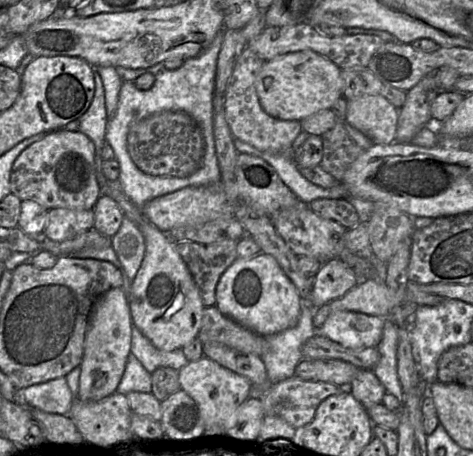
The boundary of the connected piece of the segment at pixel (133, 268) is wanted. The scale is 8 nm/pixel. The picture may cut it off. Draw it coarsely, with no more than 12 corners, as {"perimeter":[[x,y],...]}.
{"perimeter":[[124,216],[111,244],[131,286],[145,254],[143,234]]}

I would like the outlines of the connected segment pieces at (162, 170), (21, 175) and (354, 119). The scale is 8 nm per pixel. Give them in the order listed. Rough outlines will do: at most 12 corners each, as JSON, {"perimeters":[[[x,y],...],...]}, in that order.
{"perimeters":[[[183,111],[131,124],[127,149],[151,176],[184,178],[204,156]],[[46,132],[14,161],[10,190],[47,210],[91,210],[95,145]],[[381,95],[347,100],[346,121],[395,142],[399,109]]]}

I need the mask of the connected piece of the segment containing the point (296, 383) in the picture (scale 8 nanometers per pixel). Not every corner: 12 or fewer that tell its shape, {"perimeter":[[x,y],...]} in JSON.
{"perimeter":[[292,376],[260,399],[264,416],[298,429],[340,390]]}

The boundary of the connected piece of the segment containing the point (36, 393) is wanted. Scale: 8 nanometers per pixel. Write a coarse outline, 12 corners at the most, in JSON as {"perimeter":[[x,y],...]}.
{"perimeter":[[65,377],[18,389],[19,401],[69,415],[73,394]]}

